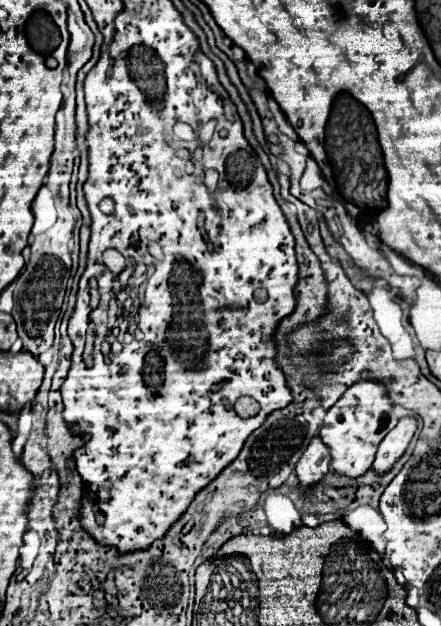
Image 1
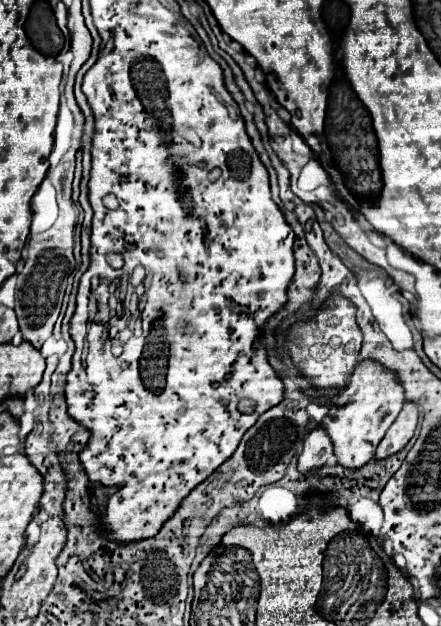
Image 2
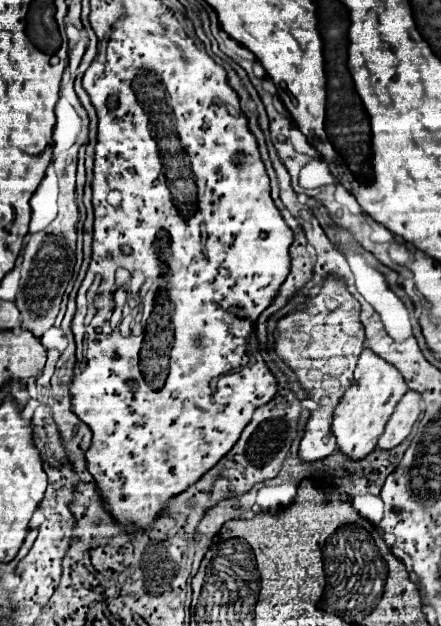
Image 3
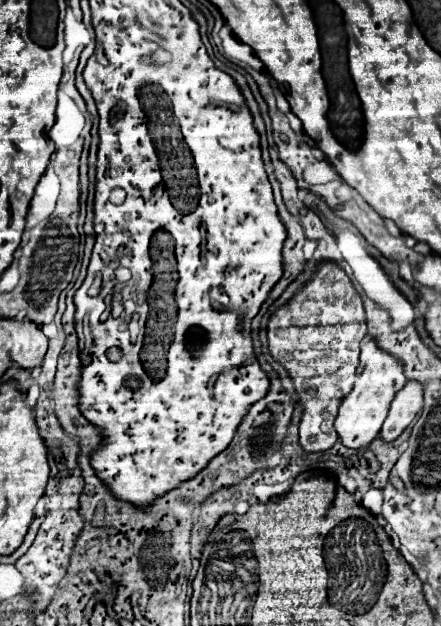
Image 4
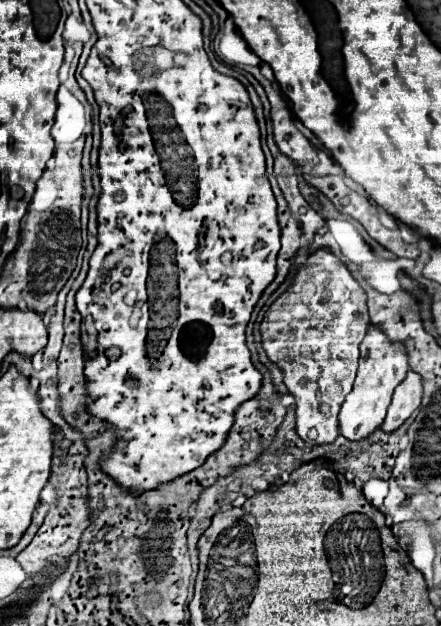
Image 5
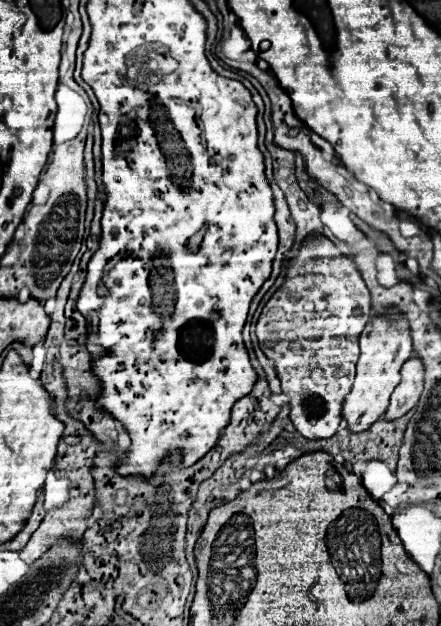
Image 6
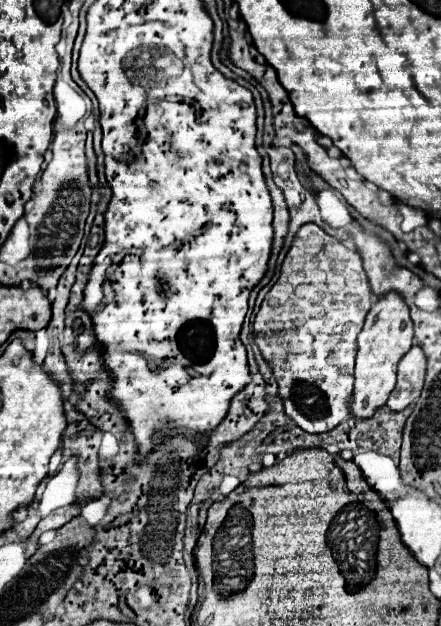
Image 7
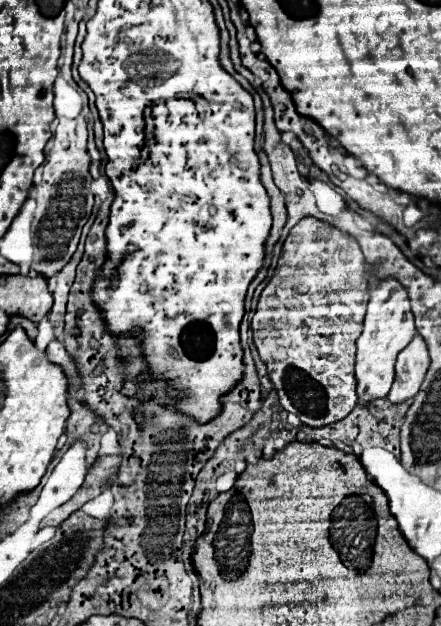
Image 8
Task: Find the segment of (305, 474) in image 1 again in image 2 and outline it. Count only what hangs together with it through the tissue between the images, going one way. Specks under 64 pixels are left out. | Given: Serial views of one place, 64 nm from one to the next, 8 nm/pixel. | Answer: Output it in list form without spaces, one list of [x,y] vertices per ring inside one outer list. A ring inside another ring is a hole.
[[[314,428],[304,440],[304,450],[298,458],[298,470],[302,474],[310,474],[312,470],[322,468],[332,458],[332,442],[324,436],[322,428]]]

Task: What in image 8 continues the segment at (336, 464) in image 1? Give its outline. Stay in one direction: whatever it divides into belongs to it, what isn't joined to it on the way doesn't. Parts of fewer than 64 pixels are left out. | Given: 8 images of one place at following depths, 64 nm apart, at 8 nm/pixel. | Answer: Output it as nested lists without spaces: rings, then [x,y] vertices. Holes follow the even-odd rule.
[[[370,276],[370,302],[364,320],[364,330],[356,340],[356,394],[358,404],[366,406],[372,400],[388,396],[394,382],[394,364],[398,354],[416,336],[414,316],[410,310],[408,294],[398,280],[376,280]]]

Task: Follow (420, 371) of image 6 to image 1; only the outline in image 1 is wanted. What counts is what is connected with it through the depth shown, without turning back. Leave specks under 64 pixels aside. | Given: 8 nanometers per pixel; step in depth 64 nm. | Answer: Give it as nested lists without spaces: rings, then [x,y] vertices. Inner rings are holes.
[[[410,416],[402,418],[396,424],[396,428],[392,428],[392,432],[378,446],[378,454],[376,454],[376,460],[374,460],[374,466],[372,466],[376,474],[386,474],[386,472],[392,470],[392,466],[406,452],[414,432],[416,432],[416,420],[410,418]]]

